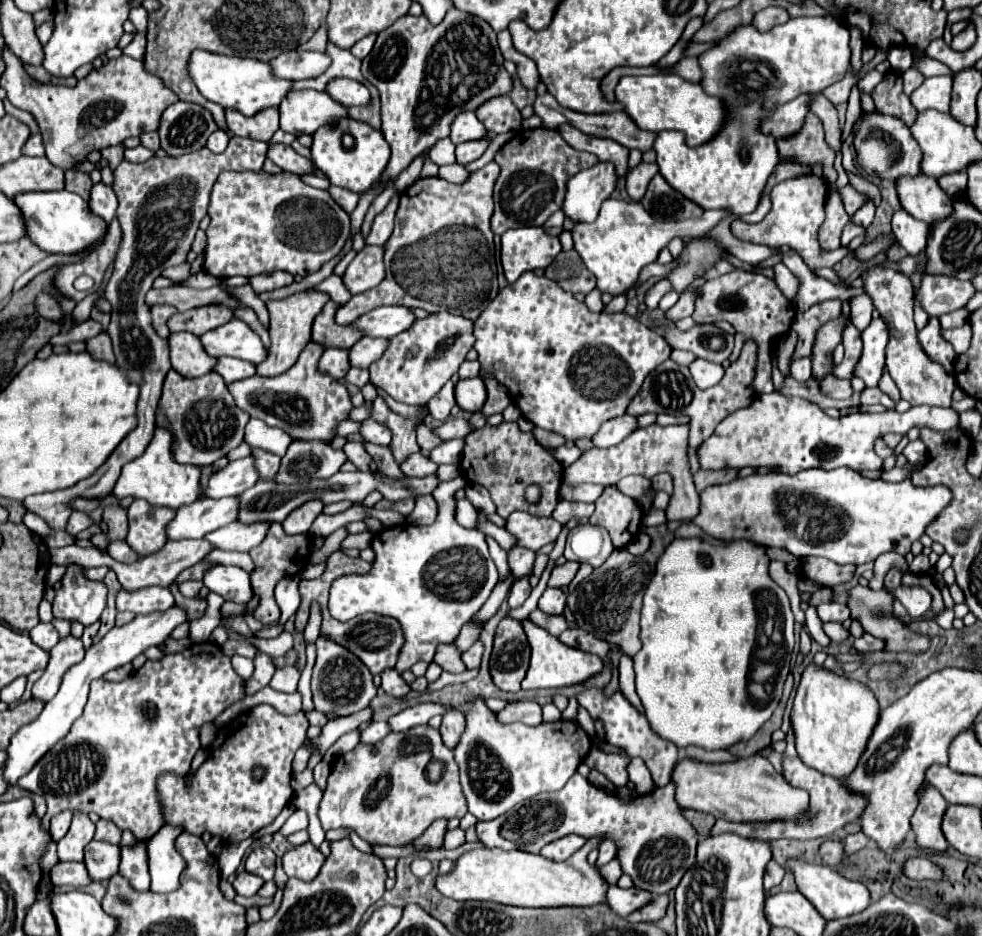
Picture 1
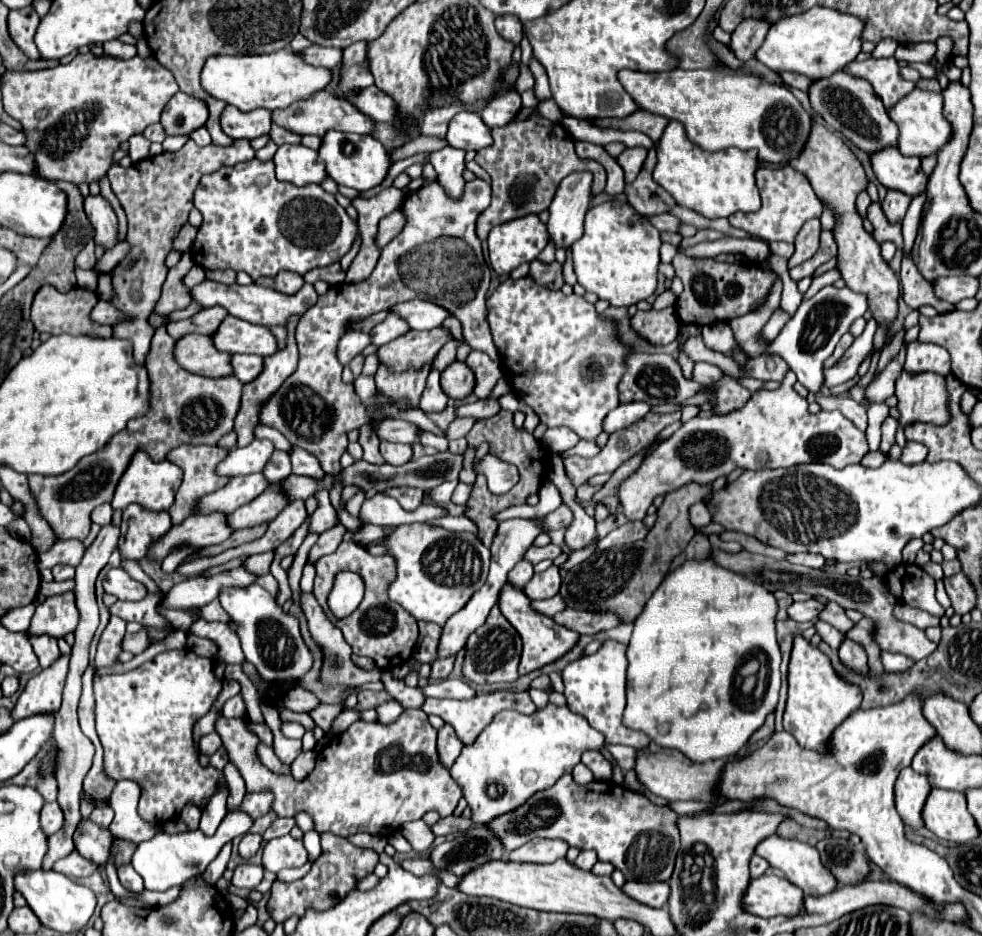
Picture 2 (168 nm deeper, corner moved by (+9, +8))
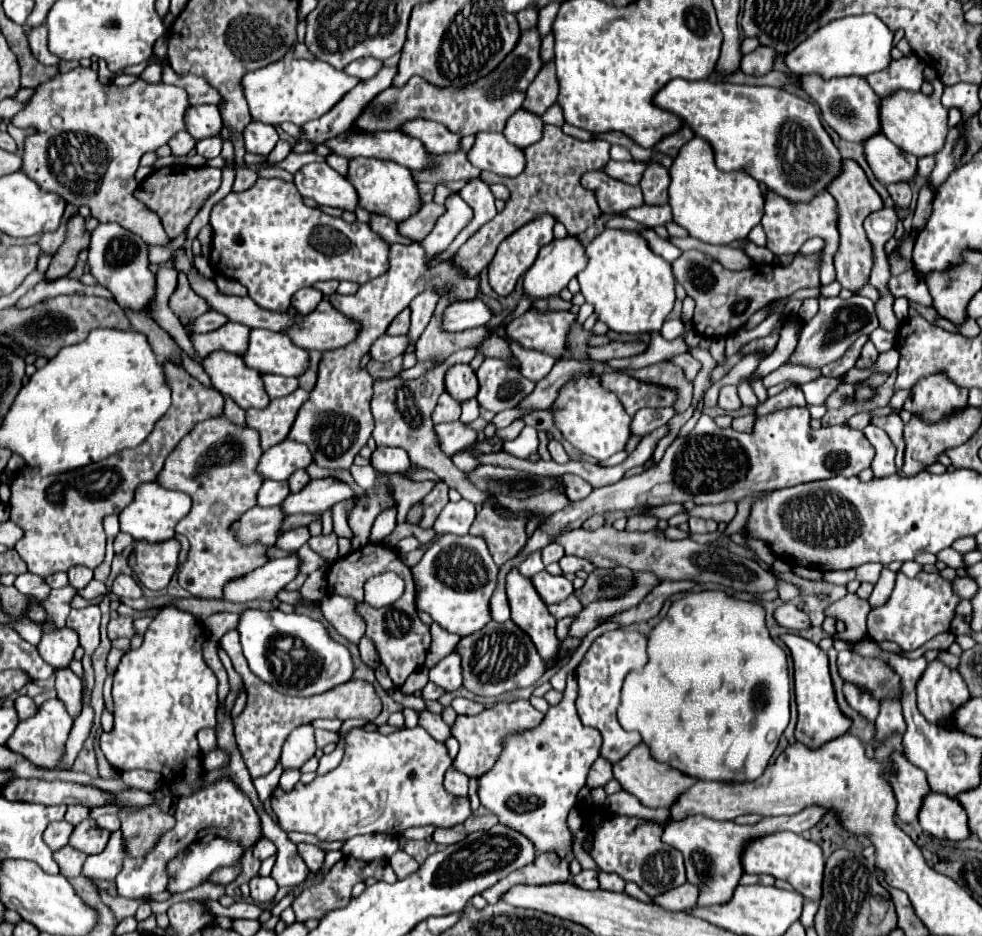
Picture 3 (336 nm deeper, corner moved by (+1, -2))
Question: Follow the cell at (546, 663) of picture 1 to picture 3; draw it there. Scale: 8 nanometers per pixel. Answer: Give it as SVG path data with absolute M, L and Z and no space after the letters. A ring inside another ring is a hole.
M518 568L506 574L506 594L512 610L512 620L532 638L540 656L546 660L556 660L556 648L560 640L556 638L556 618L548 612L548 606L538 596L530 578L524 578Z

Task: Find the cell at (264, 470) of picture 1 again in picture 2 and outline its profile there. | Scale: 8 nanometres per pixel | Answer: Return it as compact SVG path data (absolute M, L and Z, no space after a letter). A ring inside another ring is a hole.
M274 450L270 460L266 462L264 470L262 470L264 478L272 484L272 482L280 482L280 478L286 478L288 474L292 474L292 466L290 466L290 458L288 452L282 450Z

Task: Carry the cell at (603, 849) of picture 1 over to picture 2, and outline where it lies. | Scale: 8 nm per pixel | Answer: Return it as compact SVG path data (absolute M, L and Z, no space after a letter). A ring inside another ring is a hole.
M582 850L580 854L578 854L578 858L574 860L574 864L578 866L578 868L582 868L582 870L592 870L592 866L596 864L596 852L594 850Z

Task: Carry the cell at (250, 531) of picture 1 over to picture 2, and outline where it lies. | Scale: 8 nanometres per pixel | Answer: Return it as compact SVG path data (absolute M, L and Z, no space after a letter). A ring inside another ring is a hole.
M264 490L260 496L256 496L252 502L240 506L236 512L226 516L226 524L232 530L242 530L242 528L252 528L260 524L268 524L274 520L280 510L286 506L284 494L280 490Z

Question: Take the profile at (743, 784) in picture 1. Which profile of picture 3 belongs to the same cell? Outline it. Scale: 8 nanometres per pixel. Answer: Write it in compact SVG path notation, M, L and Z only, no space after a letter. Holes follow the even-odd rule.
M646 744L634 746L622 760L618 760L614 764L614 780L620 782L622 790L630 792L644 806L650 806L650 808L670 808L676 802L676 796L680 796L680 792L684 792L686 788L690 788L692 784L698 782L696 778L690 778L690 776L670 768L668 764L660 764L660 762L652 760Z

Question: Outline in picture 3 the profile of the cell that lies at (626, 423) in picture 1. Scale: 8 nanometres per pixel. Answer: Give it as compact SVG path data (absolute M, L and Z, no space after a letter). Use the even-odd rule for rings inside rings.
M642 408L640 412L636 412L632 420L632 434L646 436L648 432L654 432L656 428L664 426L672 416L674 416L672 408L656 408L656 410Z

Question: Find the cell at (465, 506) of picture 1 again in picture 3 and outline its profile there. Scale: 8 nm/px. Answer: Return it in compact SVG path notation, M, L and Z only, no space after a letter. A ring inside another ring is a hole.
M396 506L384 510L374 520L374 526L372 526L372 532L370 532L370 538L368 540L370 542L382 542L394 528L396 528Z

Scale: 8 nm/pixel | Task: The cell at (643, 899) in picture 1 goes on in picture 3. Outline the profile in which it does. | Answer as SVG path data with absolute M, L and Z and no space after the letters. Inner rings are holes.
M684 884L680 888L674 888L672 892L666 892L666 894L660 894L654 898L656 904L664 906L664 908L672 908L672 910L686 910L686 908L692 908L696 906L698 902L698 896L700 896L700 888L694 886L694 884Z

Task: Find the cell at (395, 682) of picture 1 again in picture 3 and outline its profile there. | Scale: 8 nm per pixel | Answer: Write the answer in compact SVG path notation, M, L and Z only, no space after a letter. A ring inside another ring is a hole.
M428 710L420 712L420 726L426 728L438 742L446 742L446 740L452 736L450 726L442 720L442 716L432 714L432 712L428 712Z

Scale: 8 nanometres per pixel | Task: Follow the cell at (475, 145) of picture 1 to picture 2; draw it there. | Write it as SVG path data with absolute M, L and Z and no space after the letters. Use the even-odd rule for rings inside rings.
M444 146L442 150L436 150L430 154L430 162L434 170L438 172L438 180L448 190L448 194L462 194L464 188L464 150L456 150L454 146Z

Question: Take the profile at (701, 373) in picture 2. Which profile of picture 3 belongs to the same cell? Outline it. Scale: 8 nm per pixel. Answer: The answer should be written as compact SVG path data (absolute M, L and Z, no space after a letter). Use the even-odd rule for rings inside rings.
M724 386L720 390L720 398L718 398L718 406L726 412L732 412L732 410L740 410L742 408L742 402L738 398L738 392L736 392L736 386Z

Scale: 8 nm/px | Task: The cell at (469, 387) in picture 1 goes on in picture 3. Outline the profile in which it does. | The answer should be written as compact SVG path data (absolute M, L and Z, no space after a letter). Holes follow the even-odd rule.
M468 364L450 366L444 374L444 386L446 386L446 392L458 402L474 398L478 392L476 374Z

